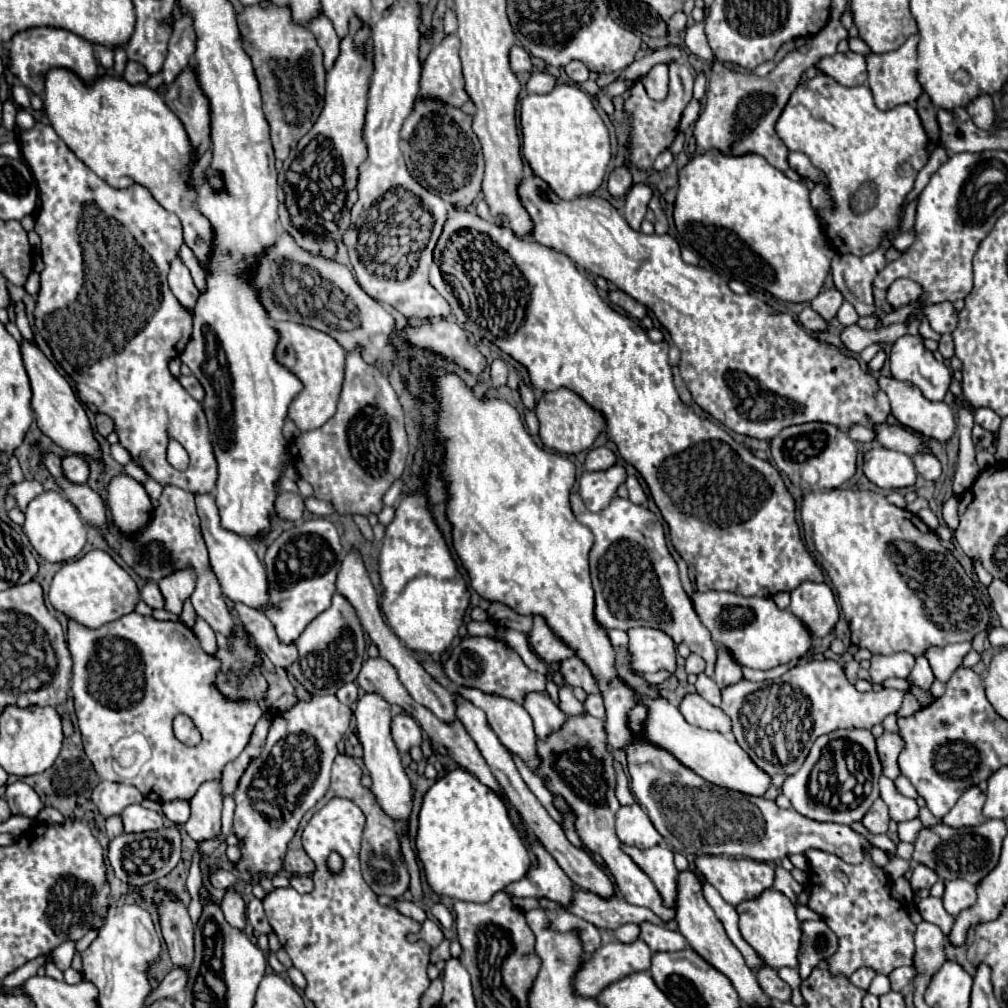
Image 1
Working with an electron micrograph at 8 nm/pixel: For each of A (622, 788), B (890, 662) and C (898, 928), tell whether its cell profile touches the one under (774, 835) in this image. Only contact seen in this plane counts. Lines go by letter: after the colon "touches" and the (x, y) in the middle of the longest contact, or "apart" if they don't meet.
A: touches (631, 789)
B: apart
C: touches (838, 856)

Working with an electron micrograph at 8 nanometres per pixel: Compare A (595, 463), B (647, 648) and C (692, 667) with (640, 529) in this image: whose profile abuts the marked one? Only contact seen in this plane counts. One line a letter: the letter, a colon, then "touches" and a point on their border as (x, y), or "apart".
A: apart
B: touches (656, 629)
C: touches (702, 659)

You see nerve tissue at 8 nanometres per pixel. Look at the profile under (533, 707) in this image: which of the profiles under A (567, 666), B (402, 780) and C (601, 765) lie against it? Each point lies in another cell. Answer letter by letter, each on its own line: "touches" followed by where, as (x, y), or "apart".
A: apart
B: apart
C: touches (552, 732)

